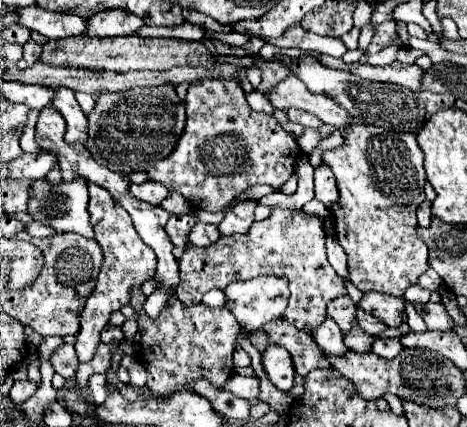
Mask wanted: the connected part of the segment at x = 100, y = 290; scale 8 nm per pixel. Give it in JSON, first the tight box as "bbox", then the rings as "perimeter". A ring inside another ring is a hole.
{"bbox":[74,183,156,363],"perimeter":[[[88,183],[88,191],[90,191],[90,203],[88,203],[90,223],[94,227],[94,239],[102,247],[104,263],[96,287],[92,295],[86,299],[84,311],[80,313],[80,331],[76,335],[76,345],[74,345],[80,363],[90,361],[94,357],[94,351],[100,343],[100,331],[108,325],[110,313],[118,311],[122,305],[128,303],[130,289],[142,285],[146,279],[154,277],[156,273],[156,253],[140,239],[128,211],[104,187],[96,183]]]}

